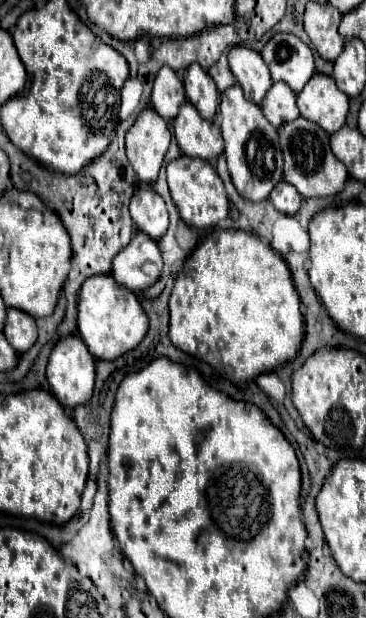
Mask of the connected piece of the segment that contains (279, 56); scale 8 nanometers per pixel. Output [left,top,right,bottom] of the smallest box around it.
[260,33,314,93]

